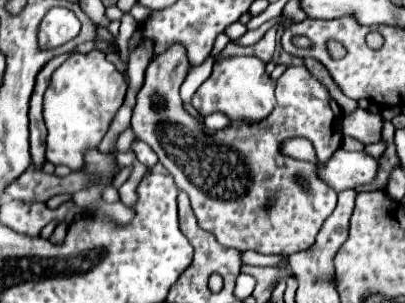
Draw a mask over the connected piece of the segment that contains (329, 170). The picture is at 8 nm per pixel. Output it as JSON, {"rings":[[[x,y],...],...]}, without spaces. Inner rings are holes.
{"rings":[[[339,149],[319,171],[319,177],[329,183],[335,191],[353,189],[357,185],[371,183],[377,177],[379,159],[369,157],[369,153],[349,153]]]}

